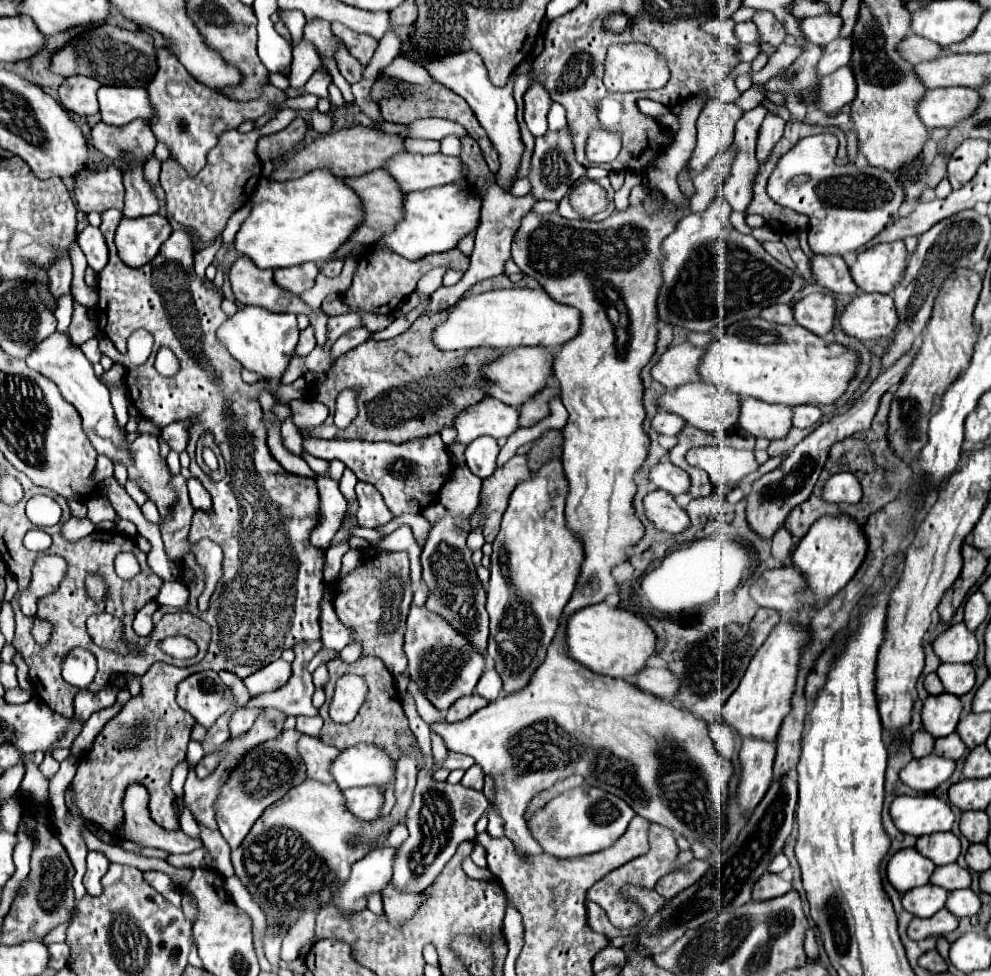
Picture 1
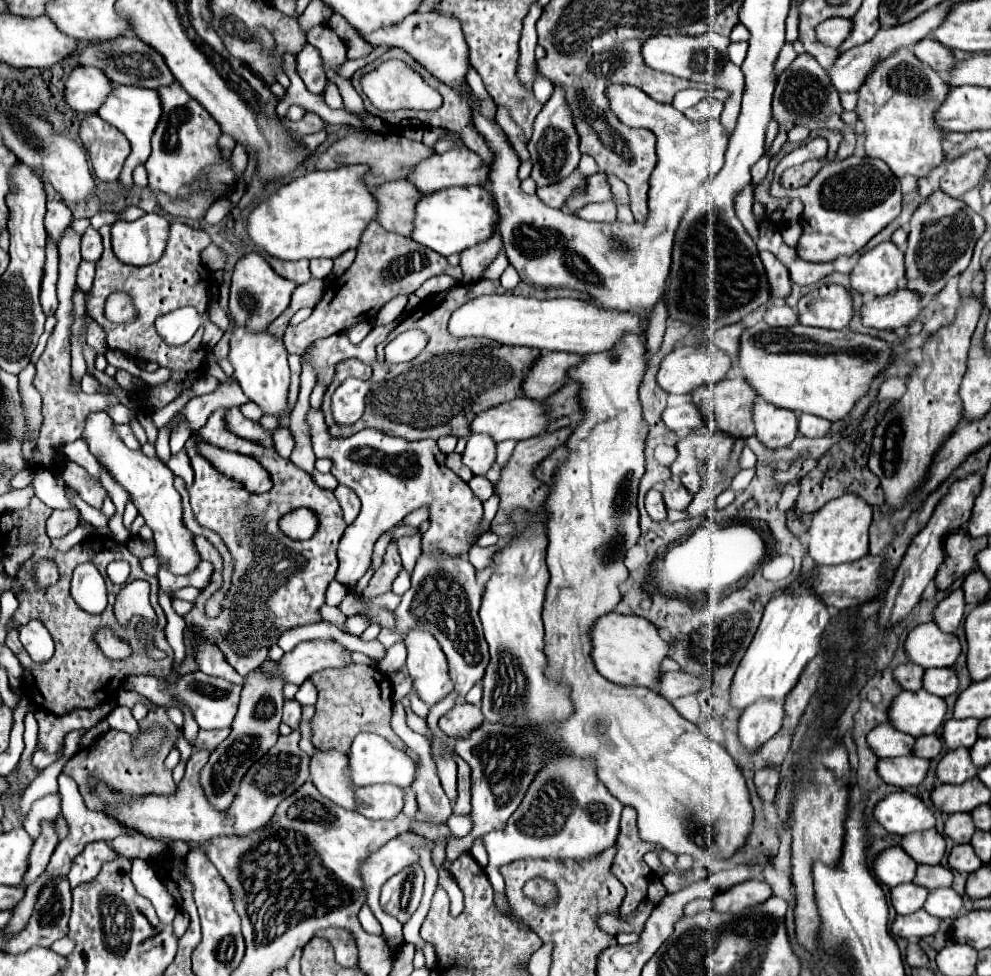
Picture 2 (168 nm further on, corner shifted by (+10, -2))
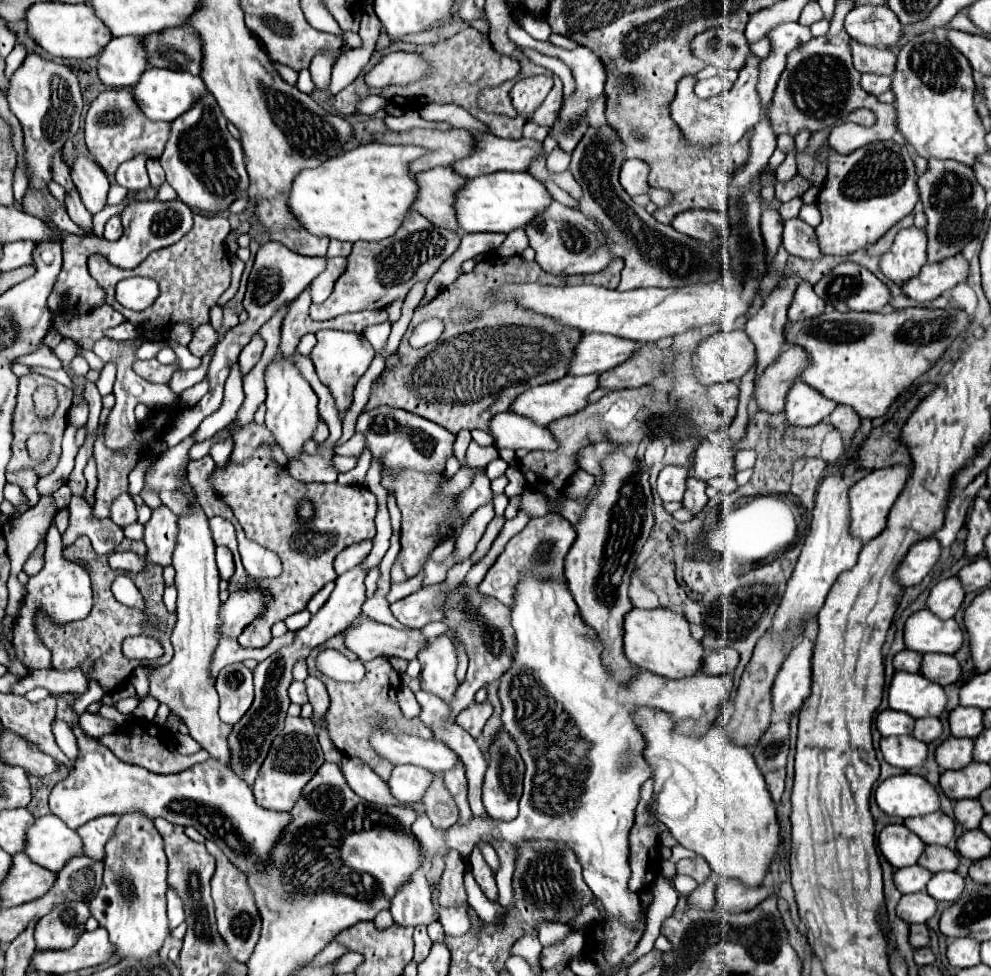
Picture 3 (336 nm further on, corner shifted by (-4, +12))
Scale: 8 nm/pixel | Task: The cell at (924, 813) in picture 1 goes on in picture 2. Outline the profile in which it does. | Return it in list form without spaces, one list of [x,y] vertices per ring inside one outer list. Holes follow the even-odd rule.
[[[893,792],[873,808],[873,818],[891,834],[911,834],[935,828],[933,812],[909,792]]]

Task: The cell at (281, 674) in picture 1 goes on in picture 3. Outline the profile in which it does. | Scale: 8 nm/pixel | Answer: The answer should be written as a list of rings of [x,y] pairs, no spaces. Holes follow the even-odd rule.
[[[359,614],[355,622],[343,632],[345,646],[359,656],[359,660],[373,660],[381,654],[413,660],[419,648],[427,642],[419,630],[397,630]]]

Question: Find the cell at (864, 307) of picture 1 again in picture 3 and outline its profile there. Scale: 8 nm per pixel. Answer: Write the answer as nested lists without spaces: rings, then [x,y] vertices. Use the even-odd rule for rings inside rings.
[[[953,256],[939,264],[925,264],[919,276],[901,284],[901,290],[919,306],[927,306],[927,302],[939,298],[945,290],[963,280],[967,280],[967,262],[963,256]]]

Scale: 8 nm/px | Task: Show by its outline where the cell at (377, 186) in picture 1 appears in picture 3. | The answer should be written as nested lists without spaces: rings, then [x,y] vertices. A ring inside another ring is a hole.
[[[431,168],[415,174],[415,182],[419,184],[419,192],[413,210],[425,216],[435,226],[459,232],[453,214],[453,200],[455,192],[463,186],[465,178],[455,176],[451,168]]]

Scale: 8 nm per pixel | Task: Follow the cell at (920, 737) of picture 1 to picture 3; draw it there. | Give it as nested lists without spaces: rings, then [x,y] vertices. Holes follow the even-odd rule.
[[[887,708],[877,716],[875,726],[877,726],[877,730],[881,732],[883,738],[887,738],[887,736],[907,736],[907,734],[913,732],[915,718]]]

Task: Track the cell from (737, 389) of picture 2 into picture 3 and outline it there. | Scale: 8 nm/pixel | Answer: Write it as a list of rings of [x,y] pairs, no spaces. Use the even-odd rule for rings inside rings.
[[[787,346],[781,350],[779,358],[769,364],[763,374],[755,378],[753,398],[761,412],[777,414],[783,410],[787,388],[797,380],[801,370],[807,366],[807,356],[797,346]]]

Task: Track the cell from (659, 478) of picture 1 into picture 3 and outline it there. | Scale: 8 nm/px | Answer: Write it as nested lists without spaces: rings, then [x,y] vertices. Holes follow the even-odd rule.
[[[693,476],[687,478],[687,490],[683,498],[683,506],[689,508],[693,514],[697,514],[705,504],[707,504],[707,494],[705,494],[707,484],[703,480],[697,480]]]

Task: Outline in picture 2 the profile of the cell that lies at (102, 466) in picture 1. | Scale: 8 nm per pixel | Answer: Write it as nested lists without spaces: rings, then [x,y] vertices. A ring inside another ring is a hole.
[[[53,510],[47,520],[47,536],[61,538],[77,526],[77,512],[75,510]]]

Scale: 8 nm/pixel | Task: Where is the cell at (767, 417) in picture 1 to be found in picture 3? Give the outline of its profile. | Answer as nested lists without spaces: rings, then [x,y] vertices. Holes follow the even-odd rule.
[[[795,382],[785,396],[783,414],[787,416],[787,422],[791,426],[815,426],[825,420],[835,406],[837,404],[833,400],[819,396],[817,390],[809,388],[807,384]]]

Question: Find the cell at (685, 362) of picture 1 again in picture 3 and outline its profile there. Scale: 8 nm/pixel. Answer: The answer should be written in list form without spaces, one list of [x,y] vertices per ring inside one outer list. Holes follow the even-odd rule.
[[[731,330],[731,332],[715,332],[709,338],[701,340],[701,344],[695,348],[695,378],[709,386],[717,382],[727,380],[741,380],[741,376],[753,366],[755,362],[755,346],[751,344],[745,330]]]

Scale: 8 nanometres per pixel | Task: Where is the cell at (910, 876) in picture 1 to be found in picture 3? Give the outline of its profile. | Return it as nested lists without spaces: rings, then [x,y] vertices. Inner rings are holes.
[[[889,824],[879,834],[879,850],[895,868],[917,864],[919,856],[923,854],[923,848],[925,844],[907,826]]]

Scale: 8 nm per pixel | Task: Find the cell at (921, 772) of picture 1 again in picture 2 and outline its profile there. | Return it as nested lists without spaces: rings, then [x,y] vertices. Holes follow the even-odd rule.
[[[915,754],[877,760],[877,774],[883,778],[883,782],[899,788],[919,786],[925,780],[927,770],[929,770],[929,760],[917,758]]]

